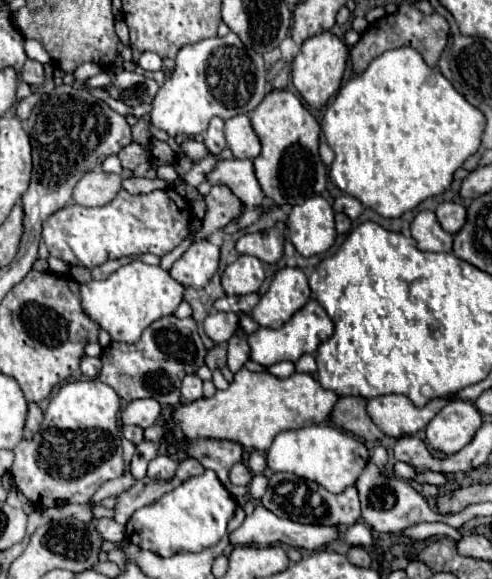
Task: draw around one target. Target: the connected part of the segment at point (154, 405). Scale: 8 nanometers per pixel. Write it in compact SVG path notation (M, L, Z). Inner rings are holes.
M133 400L129 402L129 406L121 412L121 420L123 424L131 424L131 426L141 426L141 428L149 428L157 422L161 414L161 406L157 400Z

